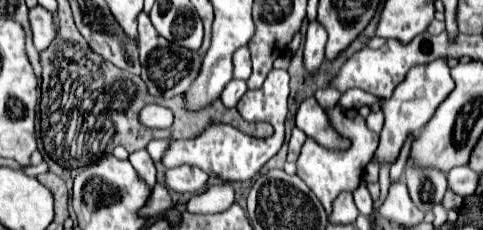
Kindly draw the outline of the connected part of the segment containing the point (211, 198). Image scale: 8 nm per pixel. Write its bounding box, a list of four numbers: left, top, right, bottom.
[187,184,235,214]

